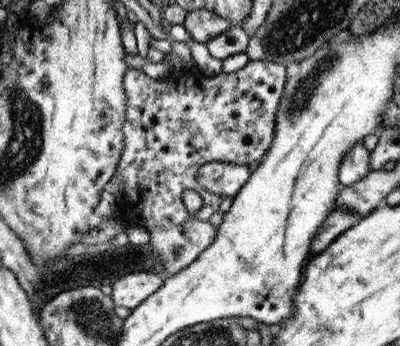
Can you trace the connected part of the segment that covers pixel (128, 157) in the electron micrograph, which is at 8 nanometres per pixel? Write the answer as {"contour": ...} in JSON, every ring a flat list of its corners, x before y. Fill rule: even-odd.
{"contour":[[262,60,249,61,246,63,245,67,242,67,242,69,238,71,232,73,220,73,219,75,214,76,205,76,196,66,193,66,190,70,176,71,172,69,168,74,157,79,152,79,148,78,141,71,129,68,122,81,122,86,124,87,126,95,126,111,124,111,126,119,124,119,124,125,121,127,122,137,124,139,123,149,118,164,116,164,116,169,114,169,114,175,120,178,119,188,121,189,123,200,122,202,119,202,119,205,121,206,123,216,130,217,130,215,134,214,134,216,138,217,136,223,138,223,140,227,143,227,148,233,152,230,158,229,158,227,178,226,178,224,182,224,182,222,186,222,190,218,196,218,197,220,208,222,209,217,218,209,220,199,218,195,214,195,198,185,196,174,198,173,200,166,212,162,247,165,248,163,260,162,264,158,264,155,269,151,271,140,273,139,274,111,276,111,276,107,278,107,279,104,278,101,280,101,280,97,282,97,286,79,287,76,285,75,284,65],[188,189,199,193,202,199,201,207,196,213,192,213,192,215,188,213,182,202,182,193,188,191]]}

